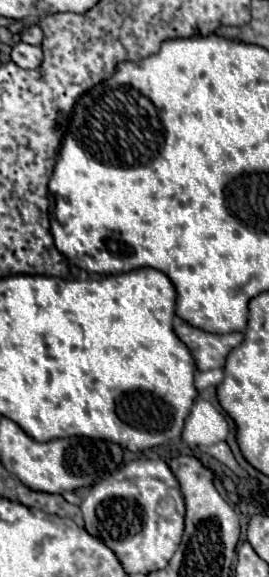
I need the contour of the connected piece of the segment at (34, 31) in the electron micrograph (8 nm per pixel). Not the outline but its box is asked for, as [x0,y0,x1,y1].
[21,23,43,45]

